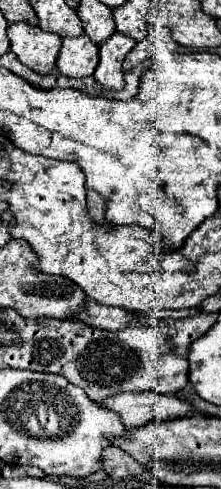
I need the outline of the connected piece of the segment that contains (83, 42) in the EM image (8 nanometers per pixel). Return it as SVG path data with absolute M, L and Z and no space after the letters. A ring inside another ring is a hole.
M81 34L77 38L63 40L57 58L57 70L71 78L85 78L95 72L97 62L99 62L99 46L91 42L87 34Z

